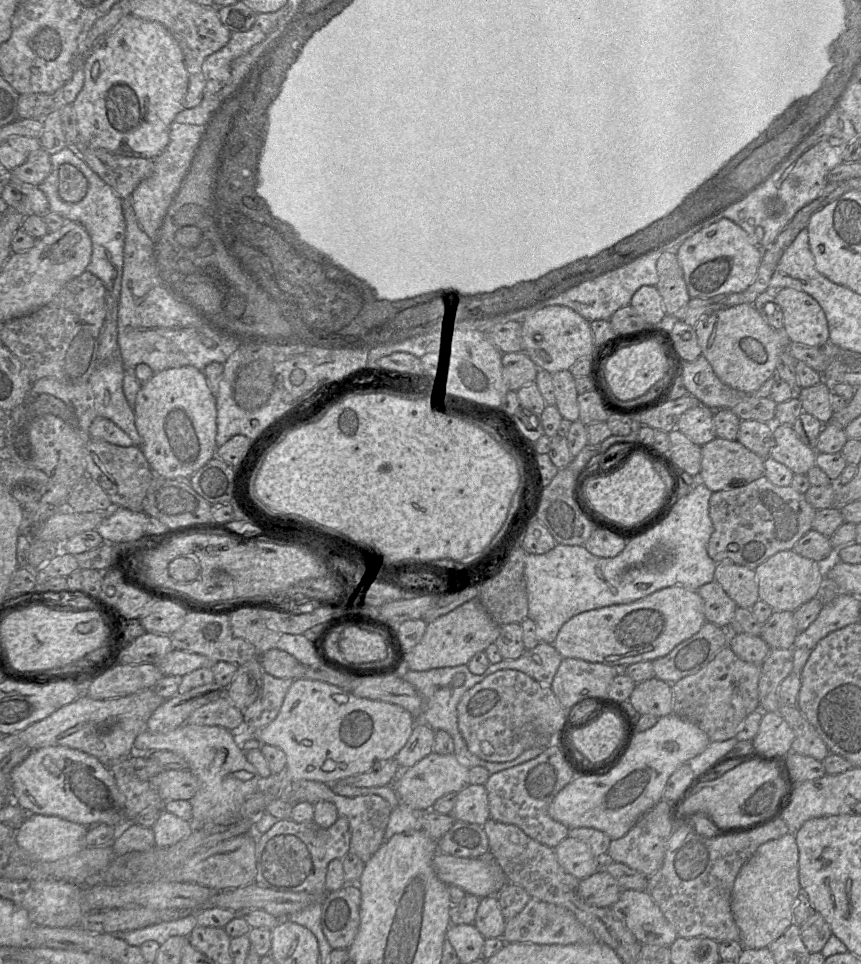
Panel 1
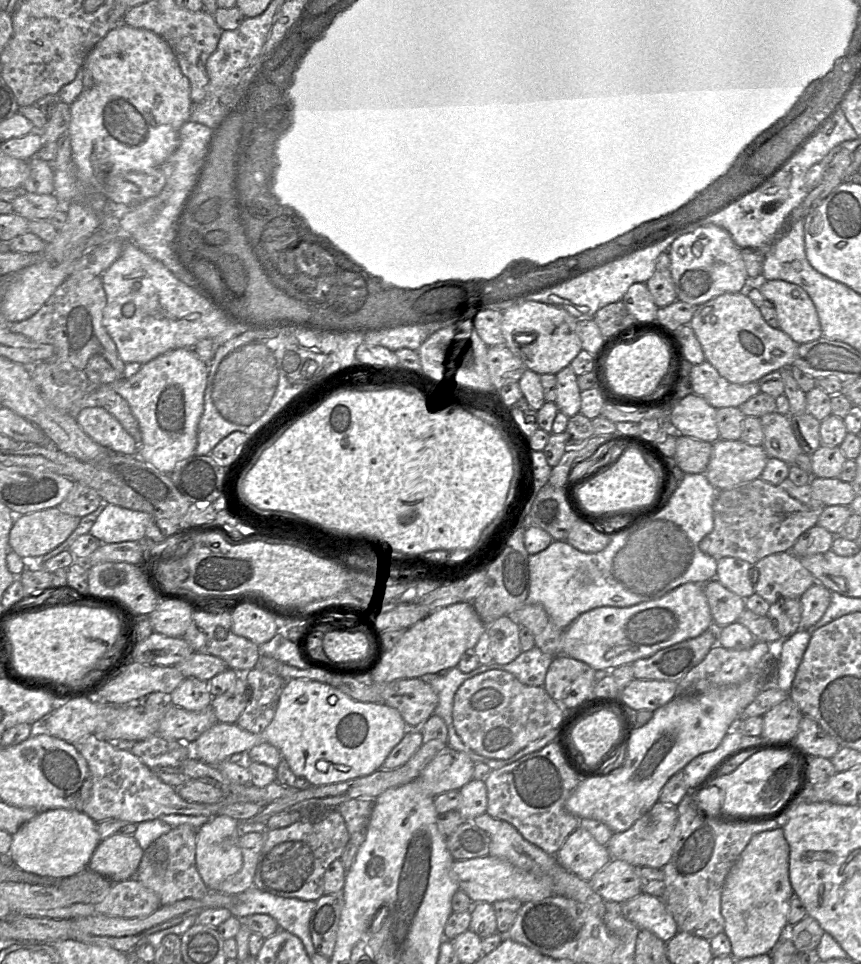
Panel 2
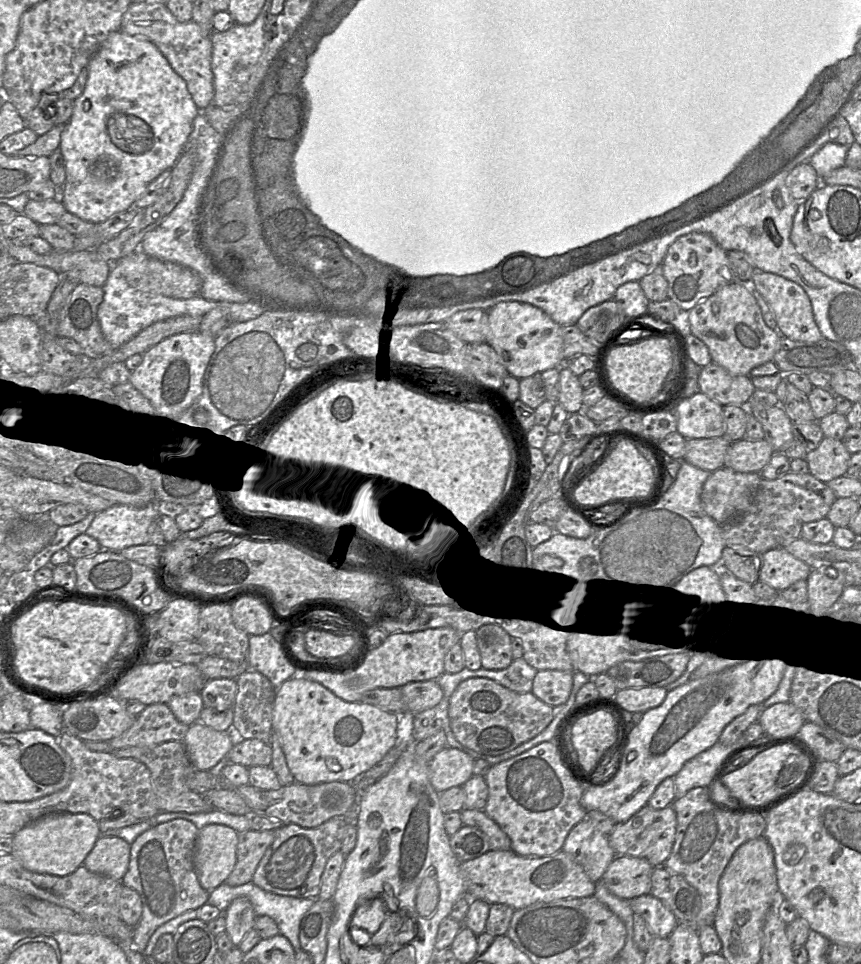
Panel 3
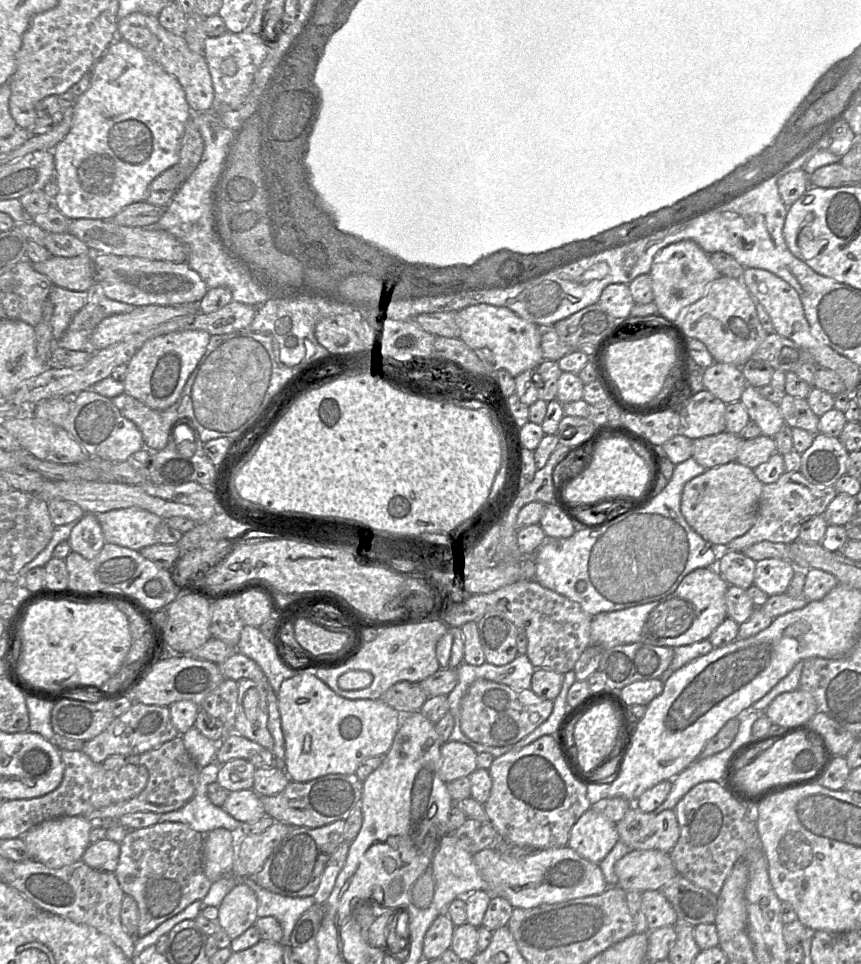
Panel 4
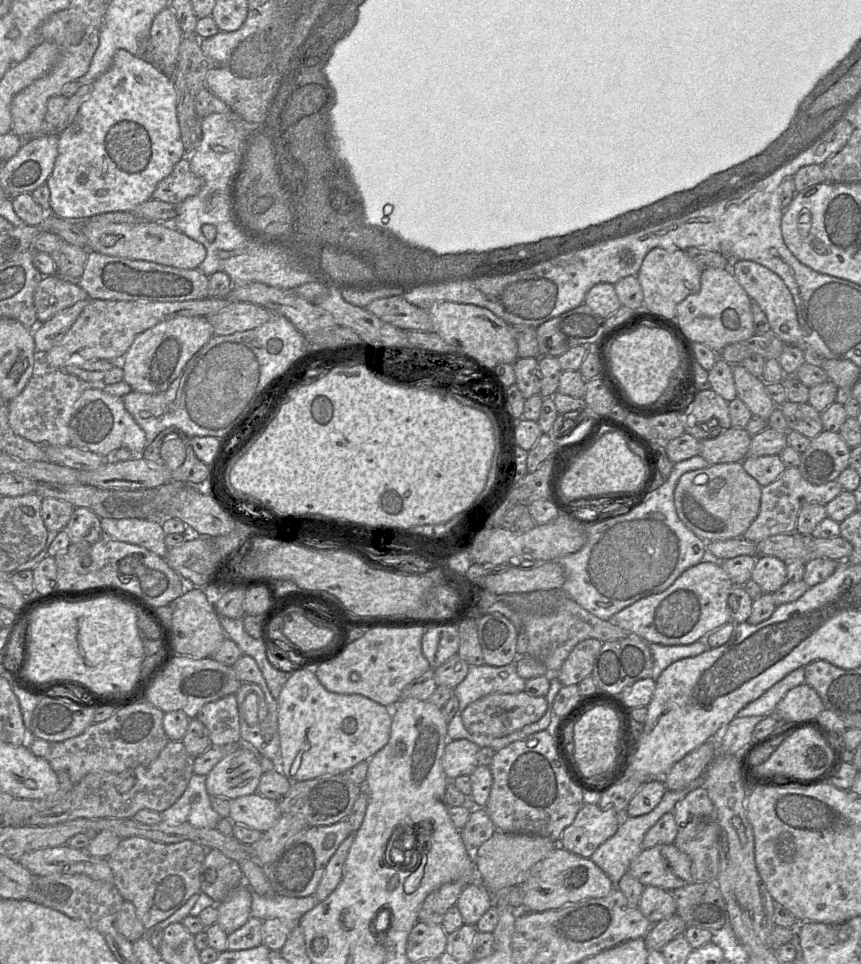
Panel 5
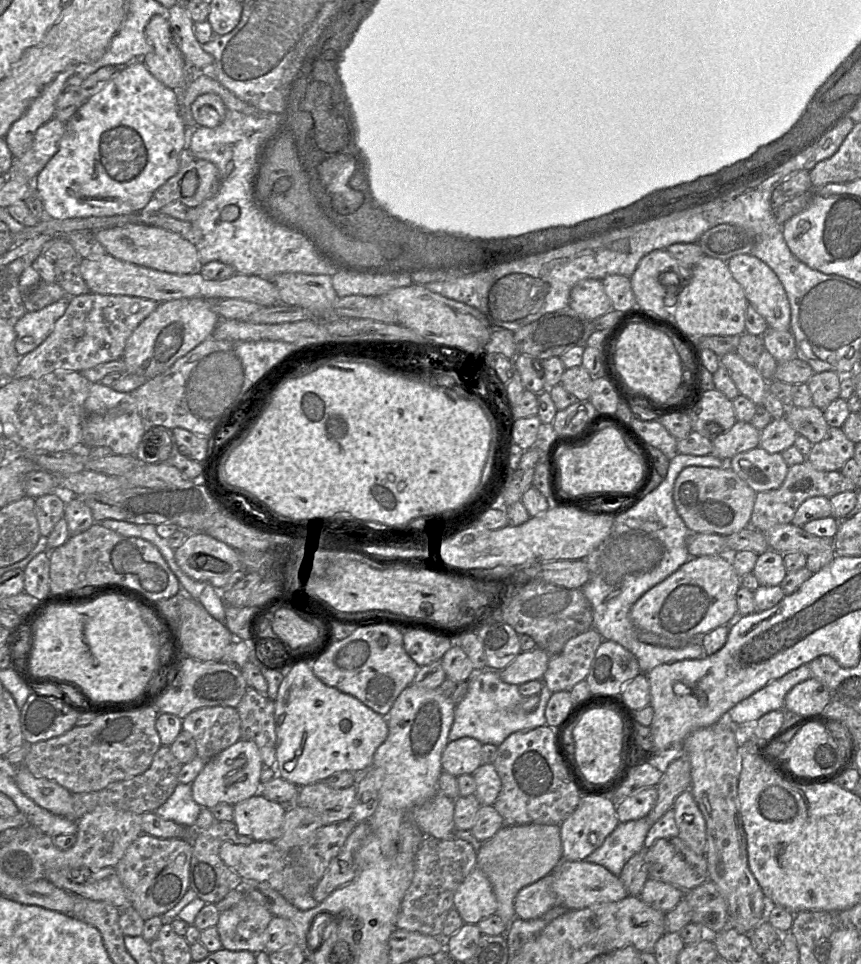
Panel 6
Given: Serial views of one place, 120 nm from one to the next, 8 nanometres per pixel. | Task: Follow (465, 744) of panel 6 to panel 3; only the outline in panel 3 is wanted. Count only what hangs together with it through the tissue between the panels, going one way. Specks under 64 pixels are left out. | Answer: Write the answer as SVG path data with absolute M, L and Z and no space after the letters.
M450 746L440 750L430 761L430 781L439 793L465 785L474 775L476 759L462 749Z

